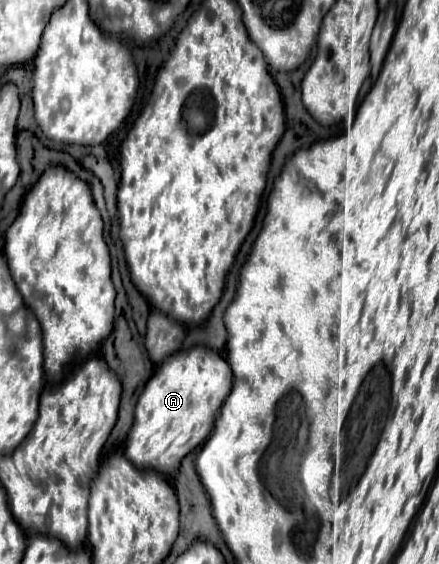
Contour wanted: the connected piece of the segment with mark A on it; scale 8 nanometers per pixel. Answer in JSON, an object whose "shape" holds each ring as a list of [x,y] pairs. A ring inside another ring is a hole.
{"shape":[[[193,346],[163,360],[137,400],[135,422],[123,450],[125,456],[139,470],[153,468],[173,476],[179,462],[207,440],[231,382],[233,372],[227,360],[217,350],[205,346]]]}

